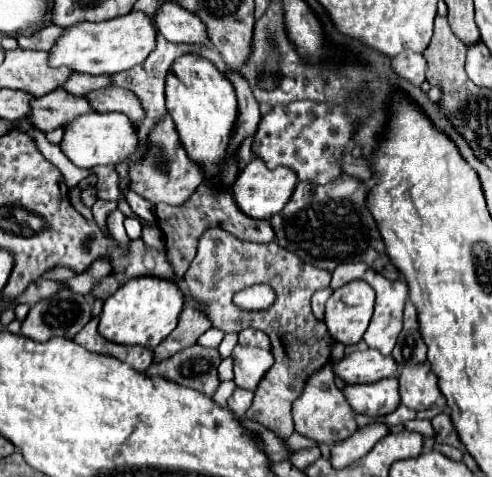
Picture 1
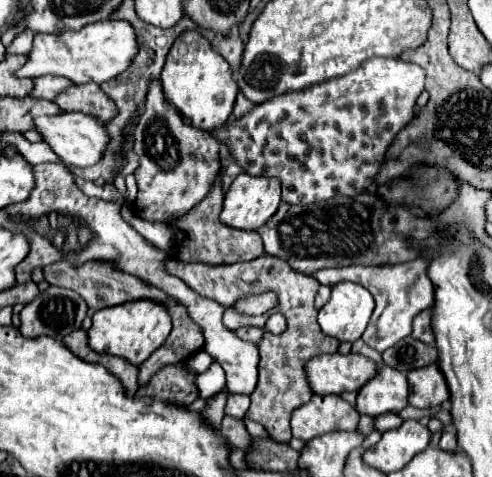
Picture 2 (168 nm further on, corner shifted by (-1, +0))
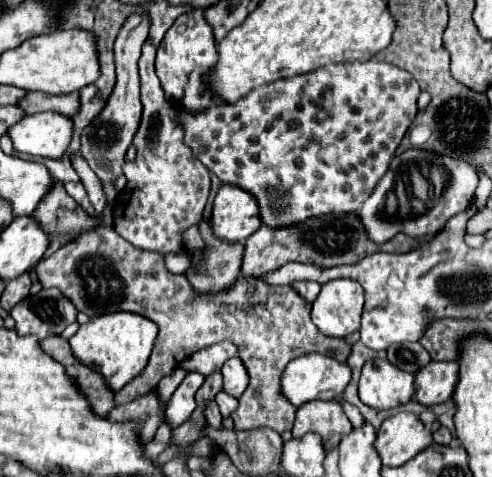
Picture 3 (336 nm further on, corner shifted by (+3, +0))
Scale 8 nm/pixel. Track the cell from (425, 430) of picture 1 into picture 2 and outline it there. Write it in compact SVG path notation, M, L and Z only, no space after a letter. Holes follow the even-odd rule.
M386 413L386 415L376 417L376 429L382 433L400 427L400 423L404 423L404 419L400 415L394 415L394 413Z

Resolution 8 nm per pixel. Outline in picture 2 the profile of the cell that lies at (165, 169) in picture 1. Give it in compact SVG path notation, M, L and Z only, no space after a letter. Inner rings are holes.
M154 81L148 91L144 113L134 129L134 153L138 155L138 169L134 171L138 185L134 213L150 221L168 221L168 217L190 211L206 197L220 171L218 147L220 141L216 137L198 131L180 119L178 111L164 99L162 85Z

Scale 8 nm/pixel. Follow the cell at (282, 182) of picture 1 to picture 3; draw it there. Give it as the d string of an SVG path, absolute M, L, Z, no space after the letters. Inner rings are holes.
M222 185L210 217L212 233L228 243L244 243L260 225L256 199L240 187Z

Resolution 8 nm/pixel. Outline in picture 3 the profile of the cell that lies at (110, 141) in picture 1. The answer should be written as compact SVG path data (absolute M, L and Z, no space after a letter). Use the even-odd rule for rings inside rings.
M60 113L24 115L20 123L8 129L16 153L30 153L38 157L64 157L72 139L72 121Z

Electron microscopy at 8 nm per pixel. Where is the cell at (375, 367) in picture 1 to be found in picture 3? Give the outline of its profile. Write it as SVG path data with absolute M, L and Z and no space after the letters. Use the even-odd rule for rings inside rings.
M308 353L304 357L296 357L288 363L288 367L280 375L280 393L294 405L300 407L302 403L322 399L332 401L340 397L340 393L346 389L350 381L350 367L346 363L338 363L332 357L320 355L320 353Z

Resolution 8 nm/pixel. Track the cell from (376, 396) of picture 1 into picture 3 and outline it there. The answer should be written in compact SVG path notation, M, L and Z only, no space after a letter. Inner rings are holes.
M376 357L364 363L358 393L362 403L372 409L396 409L412 399L414 375Z

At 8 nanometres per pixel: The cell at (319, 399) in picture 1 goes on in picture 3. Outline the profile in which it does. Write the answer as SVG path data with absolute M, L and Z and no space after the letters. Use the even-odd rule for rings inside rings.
M308 401L296 411L292 435L302 437L310 431L318 433L324 449L330 451L338 445L342 435L352 431L352 425L338 401Z

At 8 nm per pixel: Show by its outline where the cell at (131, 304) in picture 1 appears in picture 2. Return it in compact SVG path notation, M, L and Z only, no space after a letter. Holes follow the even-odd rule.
M136 299L96 311L92 317L92 327L88 331L88 343L98 353L118 355L134 365L140 365L166 341L170 329L172 317L162 303L152 299Z

